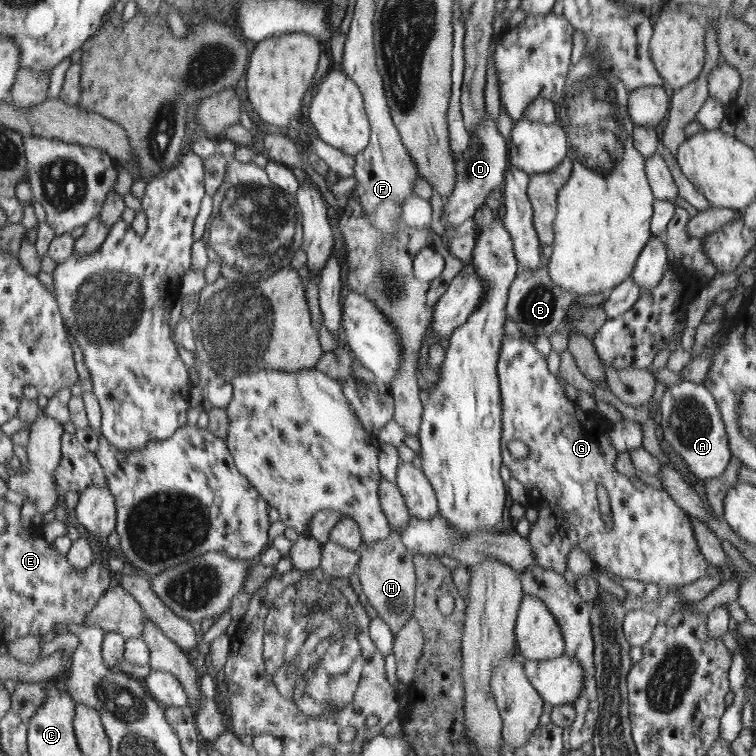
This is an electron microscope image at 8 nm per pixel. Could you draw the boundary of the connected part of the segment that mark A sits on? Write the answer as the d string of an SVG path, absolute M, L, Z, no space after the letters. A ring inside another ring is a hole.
M684 381L667 387L658 412L660 412L658 423L662 428L664 440L678 456L682 456L688 470L700 482L707 483L727 470L727 466L734 459L731 443L728 442L727 427L720 418L720 408L715 396L703 384Z

